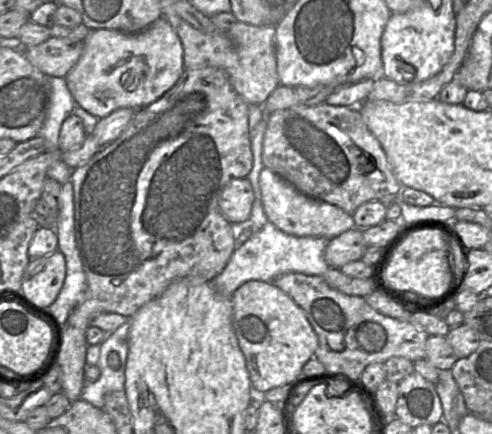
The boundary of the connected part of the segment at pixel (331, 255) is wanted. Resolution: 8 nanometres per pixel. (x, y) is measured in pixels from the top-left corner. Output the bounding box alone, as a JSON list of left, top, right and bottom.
[324,226,366,269]

